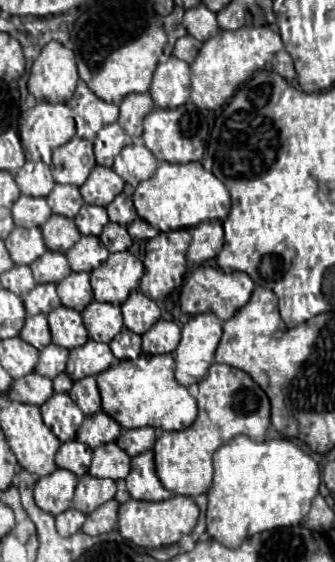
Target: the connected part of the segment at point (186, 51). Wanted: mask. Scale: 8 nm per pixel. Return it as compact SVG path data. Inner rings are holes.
M184 35L184 37L180 37L180 39L176 41L176 45L174 45L174 55L176 55L178 59L186 61L186 63L192 63L194 57L198 55L196 51L198 51L200 47L202 47L200 41L196 41L196 39L190 37L190 35Z

